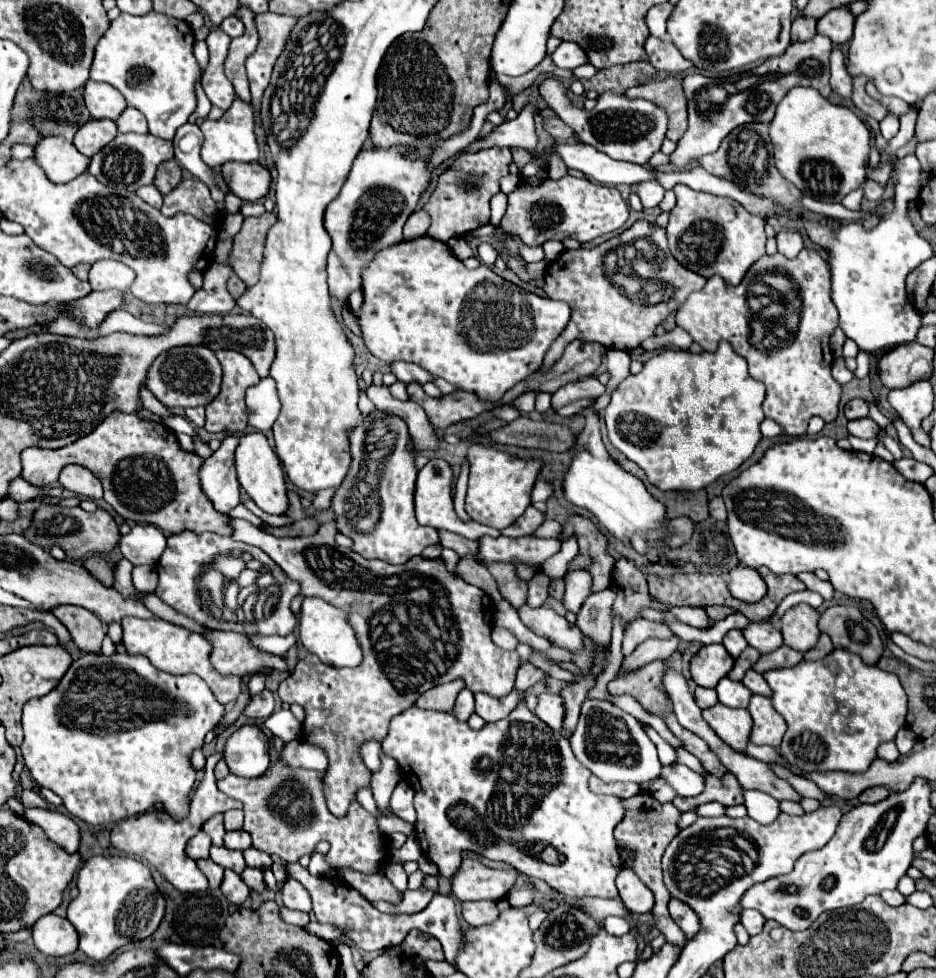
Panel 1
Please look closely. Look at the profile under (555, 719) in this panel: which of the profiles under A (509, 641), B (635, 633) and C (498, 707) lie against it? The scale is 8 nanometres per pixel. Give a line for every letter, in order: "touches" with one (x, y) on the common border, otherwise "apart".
A: apart
B: apart
C: apart

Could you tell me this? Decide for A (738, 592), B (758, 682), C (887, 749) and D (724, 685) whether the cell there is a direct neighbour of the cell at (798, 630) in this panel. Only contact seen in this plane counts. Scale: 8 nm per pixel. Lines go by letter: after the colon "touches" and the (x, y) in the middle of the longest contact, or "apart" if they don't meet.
A: apart
B: apart
C: apart
D: apart

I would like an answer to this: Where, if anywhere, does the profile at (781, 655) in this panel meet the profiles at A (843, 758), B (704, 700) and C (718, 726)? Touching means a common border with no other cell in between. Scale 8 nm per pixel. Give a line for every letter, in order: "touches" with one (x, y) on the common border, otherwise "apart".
A: touches (784, 667)
B: apart
C: apart

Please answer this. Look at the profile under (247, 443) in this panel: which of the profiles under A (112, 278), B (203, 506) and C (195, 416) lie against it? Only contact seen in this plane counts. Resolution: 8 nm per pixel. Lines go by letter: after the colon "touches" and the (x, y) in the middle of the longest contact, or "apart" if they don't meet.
A: apart
B: apart
C: apart

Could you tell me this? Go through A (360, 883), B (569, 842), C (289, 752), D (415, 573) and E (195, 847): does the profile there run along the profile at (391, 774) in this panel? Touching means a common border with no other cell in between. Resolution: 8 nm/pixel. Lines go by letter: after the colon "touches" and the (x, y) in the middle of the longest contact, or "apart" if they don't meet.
A: apart
B: touches (395, 761)
C: apart
D: touches (370, 779)
E: apart

